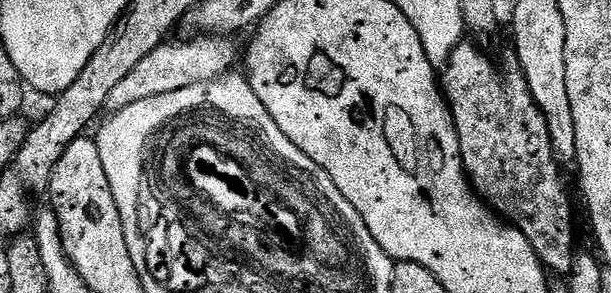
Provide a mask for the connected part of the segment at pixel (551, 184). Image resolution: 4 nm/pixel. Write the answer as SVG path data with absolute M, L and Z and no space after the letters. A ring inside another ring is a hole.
M462 42L451 54L439 76L445 93L445 103L453 115L455 130L461 147L461 160L465 164L465 175L473 191L501 217L519 229L523 238L531 242L541 263L553 274L568 274L573 268L573 200L569 188L561 177L562 165L553 154L553 143L547 130L547 122L531 98L527 78L520 67L505 68L500 72L473 44Z

